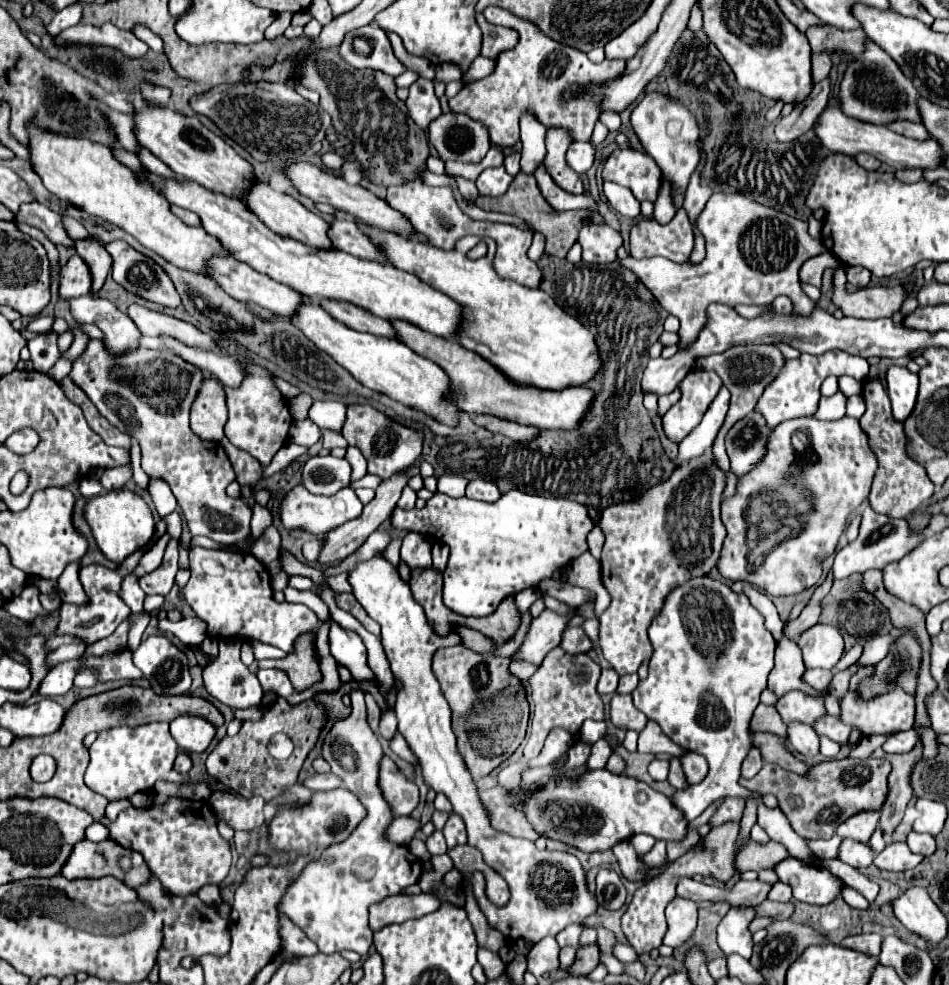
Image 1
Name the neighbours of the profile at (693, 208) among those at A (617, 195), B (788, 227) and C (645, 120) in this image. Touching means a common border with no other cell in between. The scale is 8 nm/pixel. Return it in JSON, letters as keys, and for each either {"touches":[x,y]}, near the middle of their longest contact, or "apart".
{"A":"apart","B":{"touches":[703,209]},"C":{"touches":[689,178]}}

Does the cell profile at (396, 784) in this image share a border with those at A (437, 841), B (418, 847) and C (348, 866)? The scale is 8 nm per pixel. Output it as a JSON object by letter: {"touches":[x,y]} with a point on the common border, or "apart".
{"A":"apart","B":"apart","C":{"touches":[383,790]}}

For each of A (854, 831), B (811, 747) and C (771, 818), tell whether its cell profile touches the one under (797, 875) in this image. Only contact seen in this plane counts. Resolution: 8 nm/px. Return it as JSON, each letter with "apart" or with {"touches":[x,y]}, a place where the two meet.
{"A":"apart","B":"apart","C":{"touches":[803,860]}}

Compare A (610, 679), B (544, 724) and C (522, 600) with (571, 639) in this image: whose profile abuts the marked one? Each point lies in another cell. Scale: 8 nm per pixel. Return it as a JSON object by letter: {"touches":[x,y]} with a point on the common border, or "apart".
{"A":"apart","B":{"touches":[571,653]},"C":"apart"}

